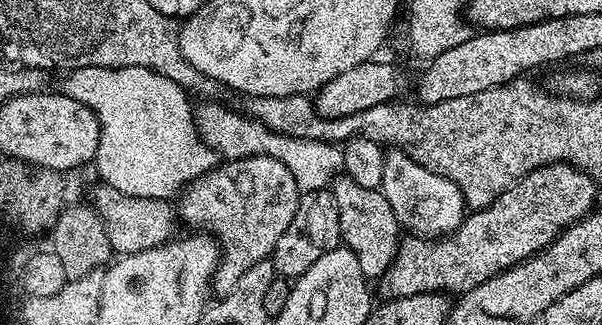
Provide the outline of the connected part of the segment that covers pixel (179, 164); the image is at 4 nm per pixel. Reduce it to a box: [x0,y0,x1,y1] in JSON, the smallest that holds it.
[58,67,216,200]

